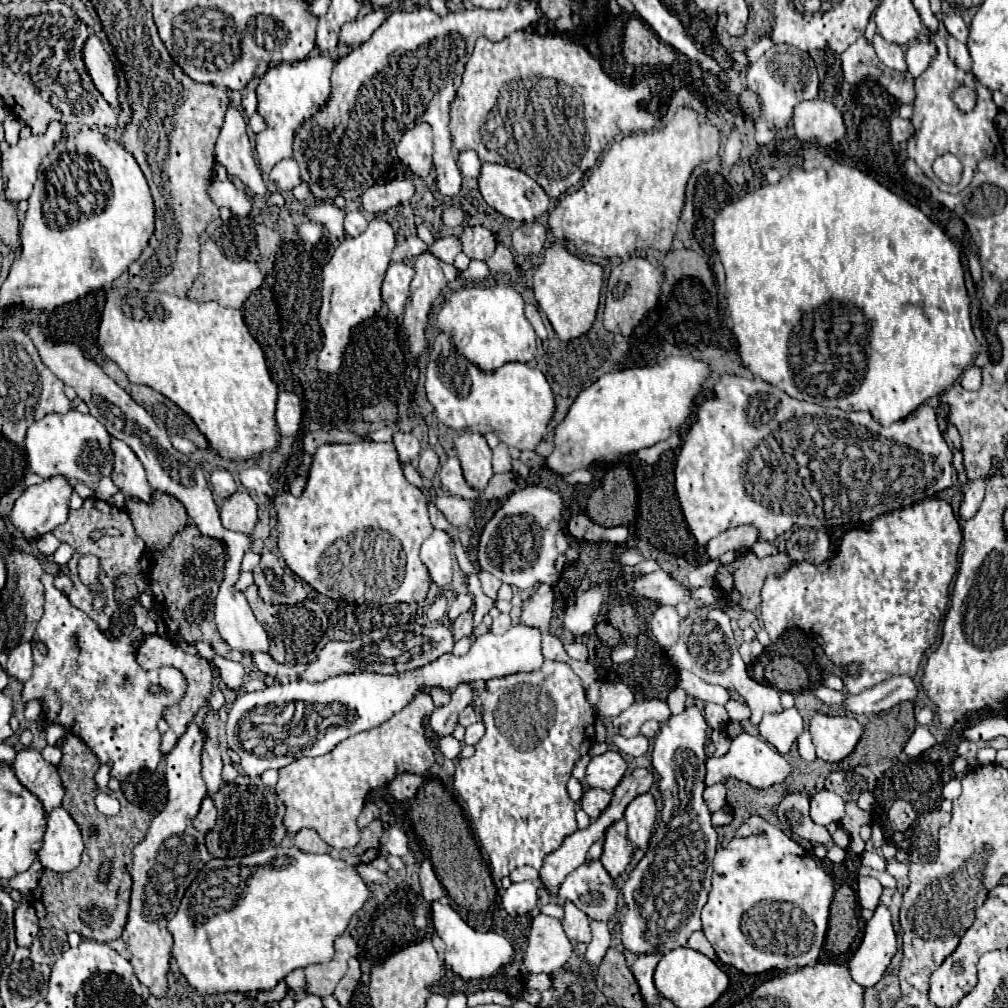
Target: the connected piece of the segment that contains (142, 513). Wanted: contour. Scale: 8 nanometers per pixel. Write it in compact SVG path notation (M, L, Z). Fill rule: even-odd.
M153 494L153 500L149 504L141 504L141 500L129 500L125 502L131 522L135 526L137 536L145 542L145 556L151 556L153 552L163 552L169 548L173 536L181 532L187 526L187 512L179 500L173 500L169 494Z

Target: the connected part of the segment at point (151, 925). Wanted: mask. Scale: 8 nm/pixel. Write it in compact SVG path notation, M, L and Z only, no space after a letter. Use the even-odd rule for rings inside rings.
M193 722L181 736L177 746L165 756L165 780L169 790L167 804L153 818L145 840L133 850L133 892L125 924L127 946L131 950L135 976L157 998L163 998L167 994L167 972L173 946L173 938L167 932L167 922L175 916L183 894L197 876L199 868L203 868L211 860L205 848L205 834L197 832L191 824L193 816L197 816L199 812L201 800L207 796L207 788L201 778L203 740L205 732L201 724Z

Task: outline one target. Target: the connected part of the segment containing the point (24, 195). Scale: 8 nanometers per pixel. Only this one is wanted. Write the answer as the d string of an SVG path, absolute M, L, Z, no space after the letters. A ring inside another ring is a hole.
M49 122L45 134L19 140L15 146L9 146L9 150L3 152L3 176L7 180L5 196L9 202L17 204L31 196L41 160L63 138L63 132L63 122Z

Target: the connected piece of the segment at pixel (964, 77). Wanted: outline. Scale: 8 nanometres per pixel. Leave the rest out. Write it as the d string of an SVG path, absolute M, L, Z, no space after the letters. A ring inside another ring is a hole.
M943 24L939 28L939 32L935 34L935 42L937 42L939 54L929 64L929 68L919 78L915 78L915 100L913 100L913 118L911 118L911 122L915 126L915 134L909 138L907 156L917 162L917 166L925 172L927 178L931 178L937 184L939 190L949 192L949 194L957 194L969 186L969 182L973 180L973 172L975 172L977 164L985 158L991 158L995 154L995 150L999 150L999 138L997 138L997 128L995 128L997 106L991 98L991 90L985 88L975 78L971 70L963 71L961 68L957 68L955 62L947 56L947 30L943 28ZM957 84L969 84L969 86L977 88L979 108L975 108L969 114L963 114L957 110L957 106L951 100L953 88ZM947 152L955 154L963 164L963 178L955 186L949 186L949 184L943 184L941 180L937 180L937 176L931 170L933 160L941 154L947 154Z

